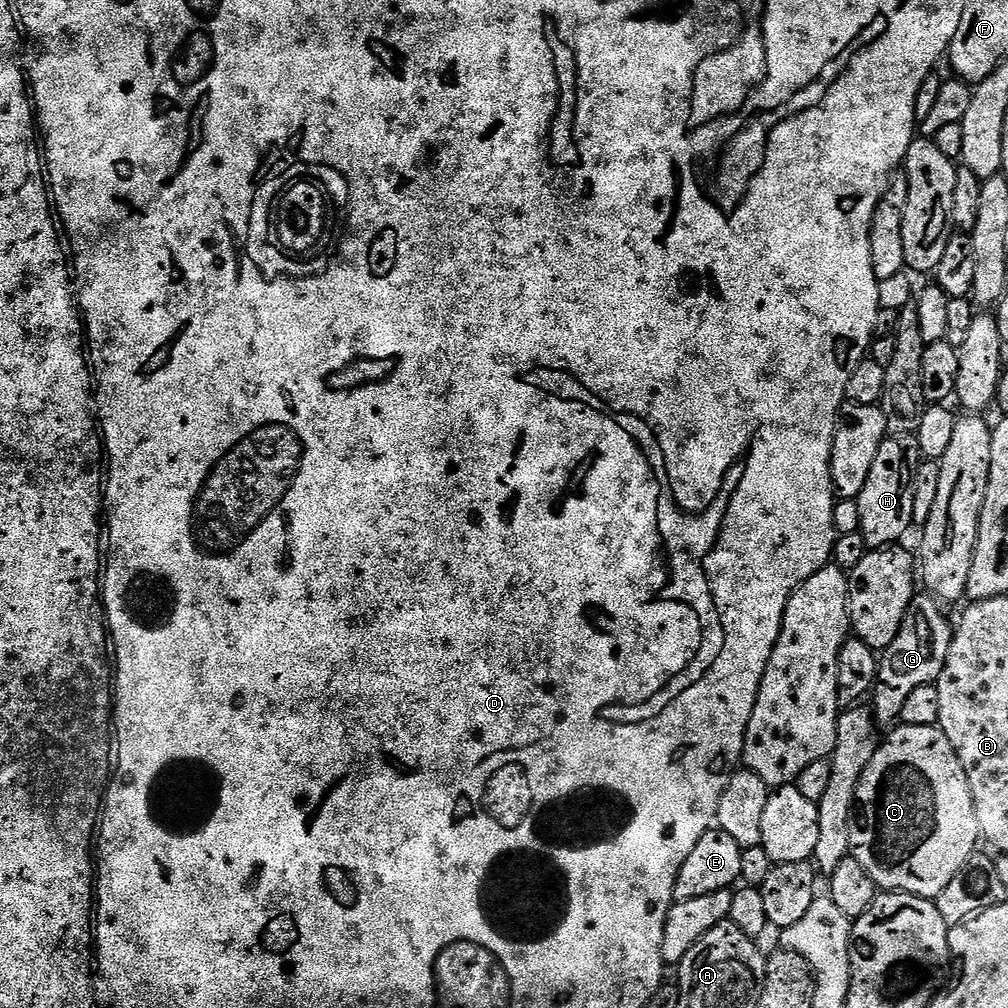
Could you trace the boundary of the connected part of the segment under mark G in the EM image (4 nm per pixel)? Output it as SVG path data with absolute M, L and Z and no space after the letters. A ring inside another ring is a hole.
M924 604L921 608L913 607L898 638L885 648L879 657L879 687L870 696L870 701L872 700L870 708L877 725L895 725L902 714L902 706L905 705L906 698L910 698L910 694L918 690L918 686L935 684L946 666L954 628L951 623L948 625L947 618L935 608L937 605L932 604Z

